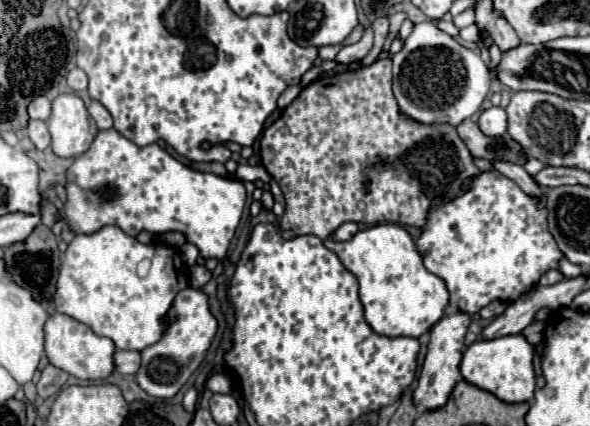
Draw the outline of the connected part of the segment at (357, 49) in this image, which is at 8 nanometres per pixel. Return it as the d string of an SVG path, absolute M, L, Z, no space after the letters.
M368 26L364 36L356 44L348 44L348 46L340 48L340 52L336 54L334 62L338 62L338 64L350 64L350 62L362 60L370 52L370 48L372 48L372 36L374 36L372 26Z

